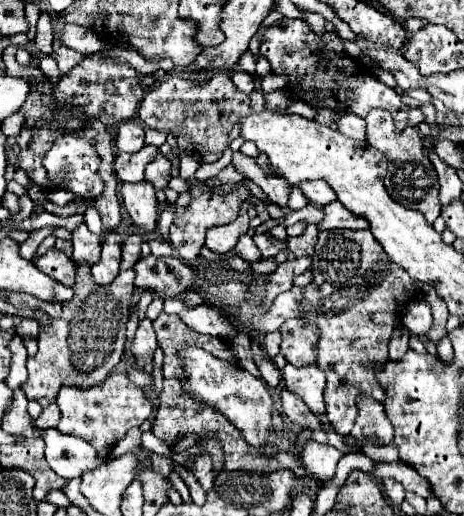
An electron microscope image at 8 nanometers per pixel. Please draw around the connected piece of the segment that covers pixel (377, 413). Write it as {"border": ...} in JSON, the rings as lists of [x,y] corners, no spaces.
{"border":[[[357,397],[359,415],[355,419],[351,435],[355,435],[359,441],[365,437],[379,437],[383,445],[393,441],[393,425],[389,417],[385,417],[385,409],[381,403],[369,399],[369,397]]]}

